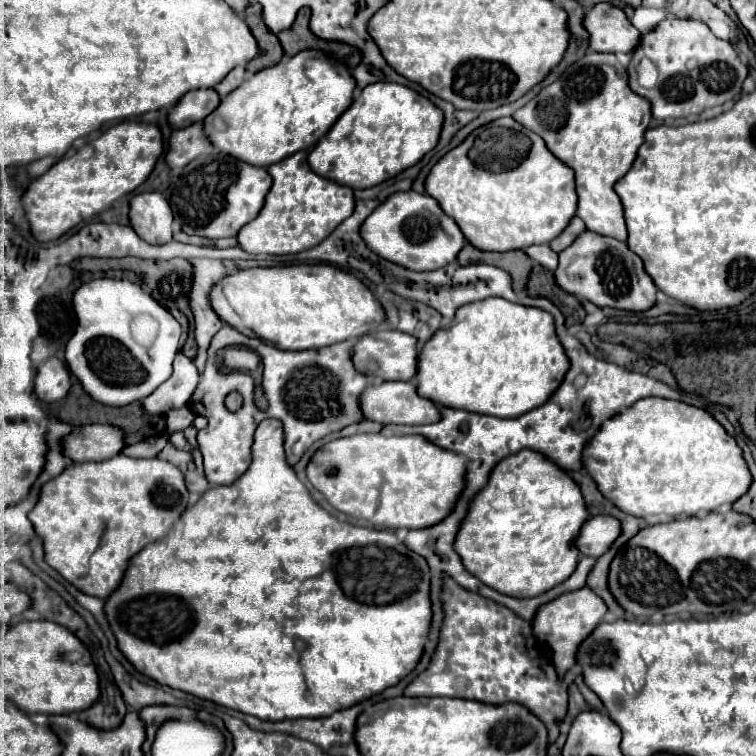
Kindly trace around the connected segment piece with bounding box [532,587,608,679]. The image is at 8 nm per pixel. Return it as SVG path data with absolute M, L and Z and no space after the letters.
M582 587L578 591L560 595L558 599L550 601L548 605L542 605L542 609L536 613L534 623L532 623L534 635L536 635L536 639L550 645L552 661L556 665L556 671L560 679L576 663L578 645L582 645L584 637L588 637L596 629L596 625L602 621L606 611L608 611L608 607L606 607L604 599L600 595L596 595L594 589Z

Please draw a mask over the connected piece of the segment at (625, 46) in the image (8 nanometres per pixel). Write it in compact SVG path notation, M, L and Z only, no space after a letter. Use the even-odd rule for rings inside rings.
M598 3L584 15L584 27L590 33L590 49L596 53L632 53L640 45L642 33L628 21L622 9L610 3Z

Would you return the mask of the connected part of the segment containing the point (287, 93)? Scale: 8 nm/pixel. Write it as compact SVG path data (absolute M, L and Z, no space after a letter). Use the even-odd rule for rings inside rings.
M300 51L298 55L280 61L278 65L258 71L254 77L244 81L242 87L224 97L216 113L204 119L204 131L216 149L232 157L240 157L240 161L246 161L250 165L270 167L294 155L296 151L310 151L318 143L318 139L328 133L336 119L350 107L354 87L356 81L352 75L348 75L348 67L342 61L336 61L334 65L334 59L322 51Z

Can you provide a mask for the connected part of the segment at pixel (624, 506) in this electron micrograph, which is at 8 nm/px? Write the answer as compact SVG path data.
M640 399L616 417L608 419L584 449L584 469L596 481L606 499L614 499L616 507L634 517L648 515L706 515L720 505L732 505L752 485L752 475L744 461L736 439L702 407L668 399Z

